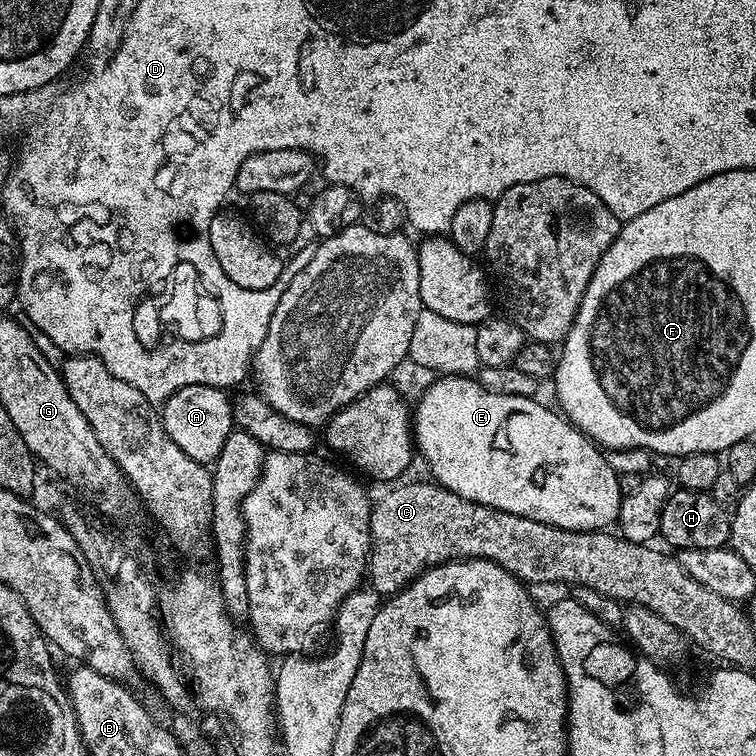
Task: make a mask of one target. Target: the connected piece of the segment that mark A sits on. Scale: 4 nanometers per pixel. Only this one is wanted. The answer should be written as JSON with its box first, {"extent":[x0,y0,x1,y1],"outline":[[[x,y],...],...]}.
{"extent":[160,384,234,466],"outline":[[[201,384],[182,386],[182,390],[170,394],[170,398],[163,401],[160,421],[182,454],[208,466],[217,460],[223,444],[234,431],[232,405],[229,393],[223,388]]]}

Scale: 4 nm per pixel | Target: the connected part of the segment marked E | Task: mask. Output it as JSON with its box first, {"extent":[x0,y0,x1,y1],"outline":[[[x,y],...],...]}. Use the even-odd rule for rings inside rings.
{"extent":[412,375,620,532],"outline":[[[441,375],[424,393],[420,396],[420,401],[414,404],[412,412],[412,431],[414,433],[414,444],[424,455],[424,460],[428,463],[428,468],[432,471],[431,479],[435,483],[442,485],[446,490],[458,494],[475,504],[485,504],[491,508],[497,508],[510,514],[518,514],[522,518],[530,518],[534,522],[542,522],[550,526],[558,526],[566,530],[575,532],[595,532],[607,529],[615,525],[616,515],[620,509],[620,477],[614,469],[608,465],[607,455],[593,441],[589,440],[571,420],[565,418],[559,411],[551,412],[544,404],[539,404],[532,396],[519,396],[518,394],[498,394],[490,392],[480,385],[479,379],[471,375],[466,376],[445,376]]]}

